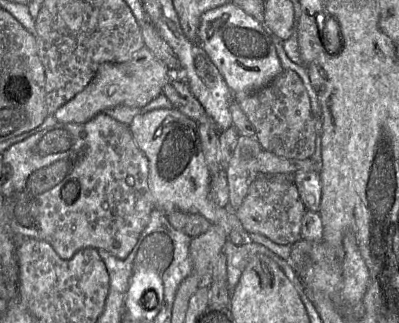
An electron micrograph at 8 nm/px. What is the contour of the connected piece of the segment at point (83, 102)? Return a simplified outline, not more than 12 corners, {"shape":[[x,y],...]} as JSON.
{"shape":[[145,45],[102,63],[53,114],[86,123],[125,105],[142,108],[172,72]]}

